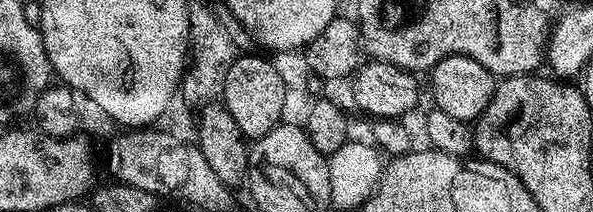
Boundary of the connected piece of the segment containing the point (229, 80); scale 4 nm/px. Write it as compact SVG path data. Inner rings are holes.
M239 54L232 61L232 69L228 69L228 77L224 77L220 96L232 117L236 117L240 133L250 141L264 137L264 133L283 122L285 115L282 114L286 111L286 79L278 72L278 67L272 60L265 59L270 57L262 55Z

